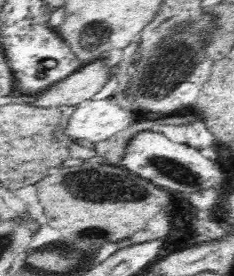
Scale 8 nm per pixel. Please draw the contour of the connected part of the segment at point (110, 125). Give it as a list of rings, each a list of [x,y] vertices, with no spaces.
[[[114,96],[82,102],[76,106],[76,143],[90,141],[98,144],[122,129],[130,129],[129,124],[134,131],[142,131],[142,125],[150,125],[150,120],[153,118],[146,118],[138,112],[127,113]]]

